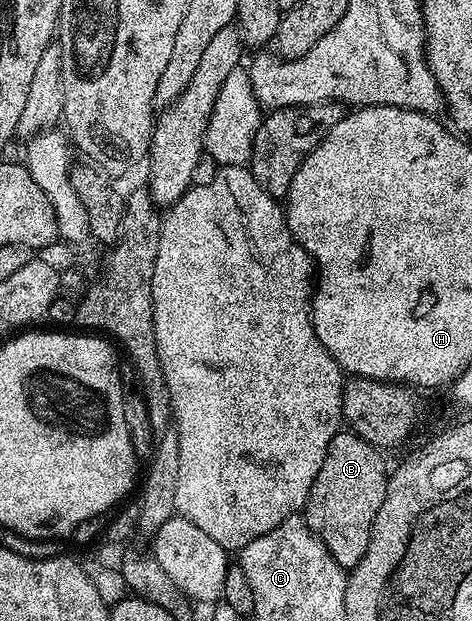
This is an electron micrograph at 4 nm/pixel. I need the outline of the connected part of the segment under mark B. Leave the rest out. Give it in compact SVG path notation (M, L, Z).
M340 430L329 442L325 462L317 470L313 490L301 513L313 530L313 534L329 550L329 554L344 569L355 568L365 550L369 550L369 538L373 534L373 522L381 502L385 502L385 490L389 467L383 461L384 453L362 440L350 430Z

